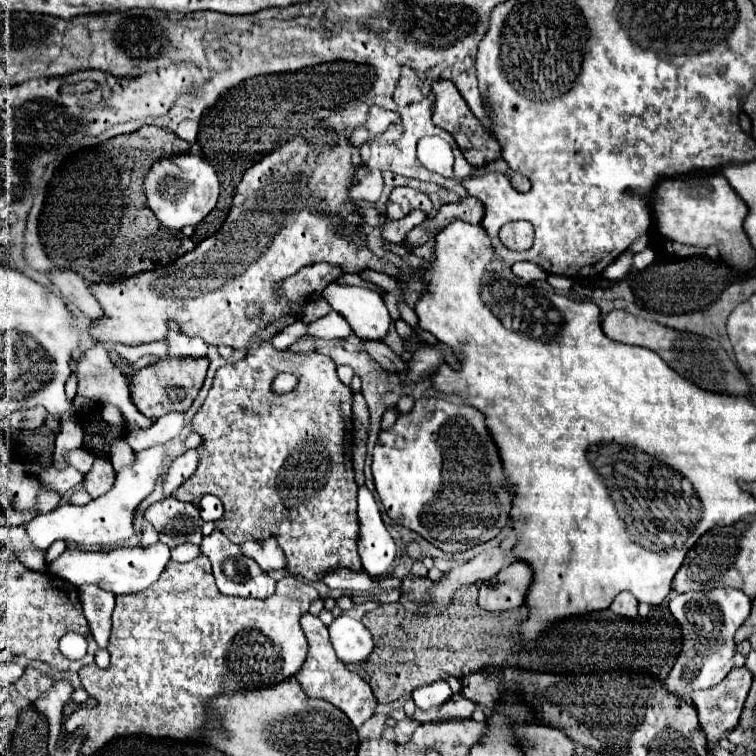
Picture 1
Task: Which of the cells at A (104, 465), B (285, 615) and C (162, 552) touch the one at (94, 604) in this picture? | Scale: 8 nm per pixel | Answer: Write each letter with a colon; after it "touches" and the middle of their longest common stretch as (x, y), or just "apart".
A: apart
B: touches (110, 622)
C: touches (99, 586)

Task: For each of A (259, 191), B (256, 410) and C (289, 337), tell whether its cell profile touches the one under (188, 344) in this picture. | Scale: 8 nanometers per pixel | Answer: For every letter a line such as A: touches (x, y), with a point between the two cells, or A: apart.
A: touches (182, 332)
B: apart
C: apart

